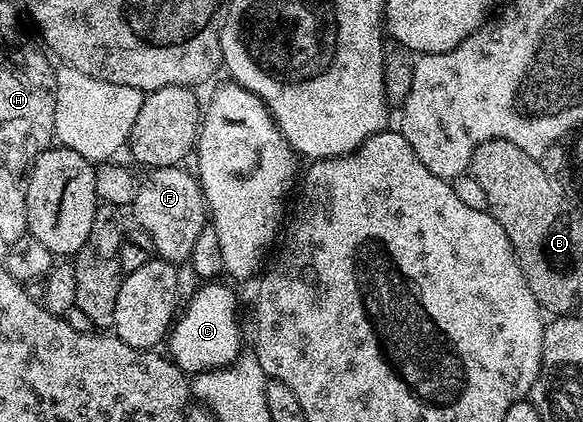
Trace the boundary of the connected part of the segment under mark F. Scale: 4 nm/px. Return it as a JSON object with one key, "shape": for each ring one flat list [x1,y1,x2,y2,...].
{"shape":[[183,166,157,167,147,172,148,180,141,182,136,189,136,197,130,204,130,211,136,223,152,238,151,246,156,246,155,254,168,263,187,264,192,257,194,241,198,241,198,233,206,226,206,204,204,192,200,189,200,180,191,170,183,171]]}

